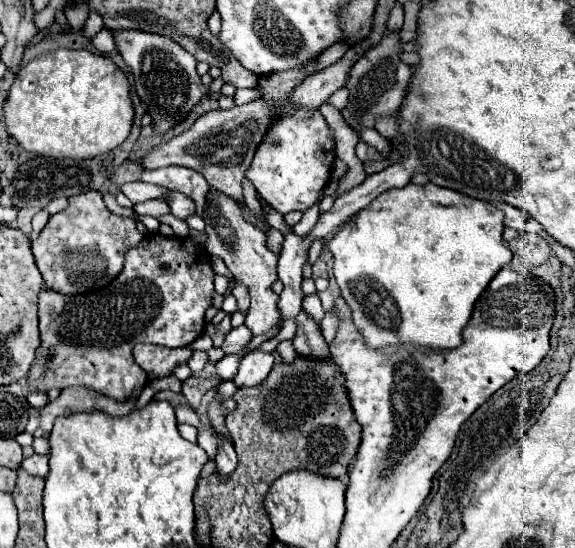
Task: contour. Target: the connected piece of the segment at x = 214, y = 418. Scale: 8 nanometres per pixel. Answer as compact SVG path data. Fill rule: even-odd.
M214 398L214 402L210 404L210 412L208 412L210 424L216 428L218 434L222 434L222 422L224 422L226 414L232 412L234 408L236 408L236 402L234 402L232 398L228 398L228 400L224 400L224 402L218 402L218 400Z

